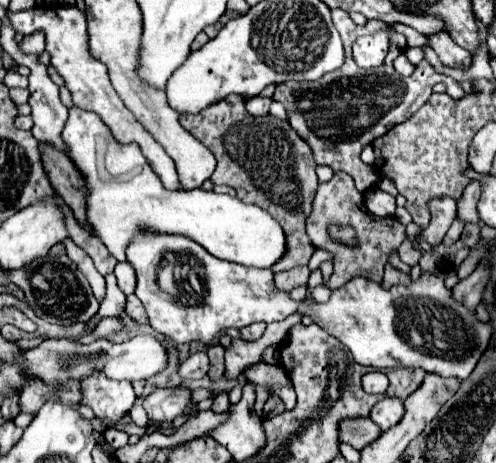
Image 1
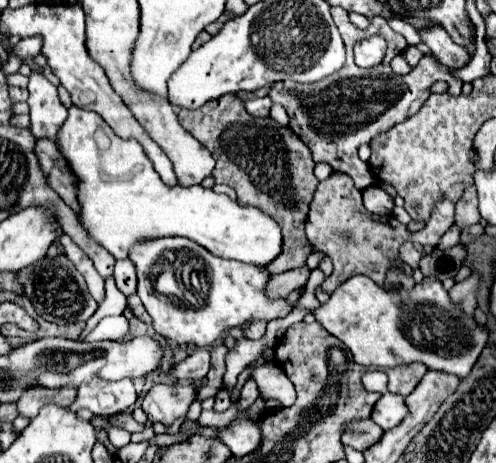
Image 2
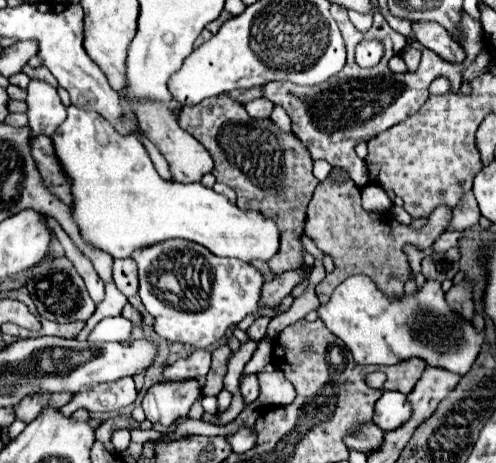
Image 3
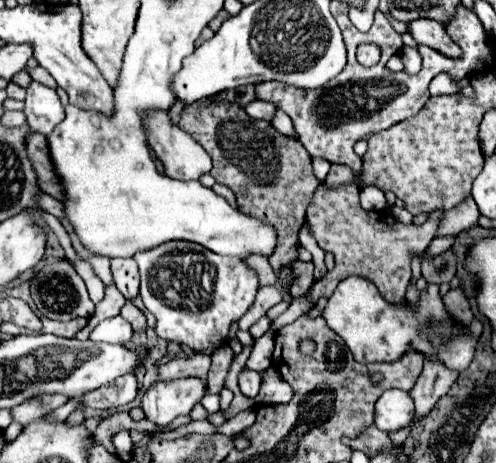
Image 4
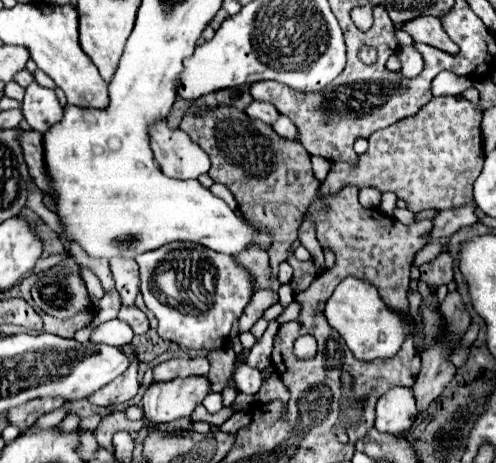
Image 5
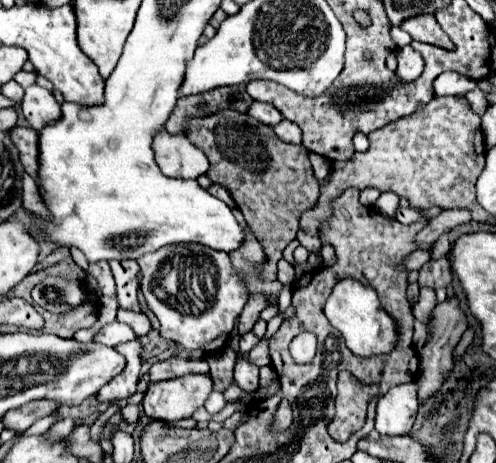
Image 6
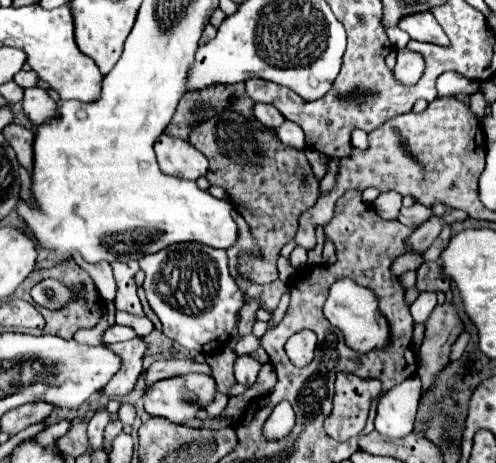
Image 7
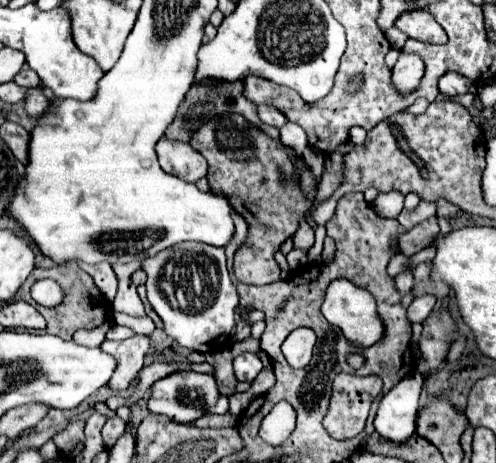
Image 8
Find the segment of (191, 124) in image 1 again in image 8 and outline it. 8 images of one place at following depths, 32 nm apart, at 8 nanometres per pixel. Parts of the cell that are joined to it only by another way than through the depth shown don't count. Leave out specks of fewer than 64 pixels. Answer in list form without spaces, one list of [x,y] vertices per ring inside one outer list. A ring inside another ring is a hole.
[[[240,114],[218,116],[206,122],[190,140],[190,146],[208,160],[208,182],[214,194],[228,198],[232,208],[244,216],[250,226],[252,238],[234,254],[234,276],[244,284],[270,284],[280,278],[280,266],[274,260],[274,252],[280,244],[294,236],[298,220],[312,206],[314,194],[304,198],[300,188],[292,184],[292,174],[298,168],[292,164],[290,154],[262,130],[252,126]],[[280,172],[286,174],[286,182],[280,182]]]

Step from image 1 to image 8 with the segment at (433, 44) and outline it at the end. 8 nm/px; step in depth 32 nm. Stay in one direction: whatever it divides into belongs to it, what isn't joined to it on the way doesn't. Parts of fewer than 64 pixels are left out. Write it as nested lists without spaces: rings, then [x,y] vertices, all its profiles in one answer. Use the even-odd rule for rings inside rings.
[[[426,10],[406,12],[406,14],[398,16],[394,26],[400,32],[404,32],[410,38],[420,40],[420,42],[428,42],[428,44],[446,44],[448,42],[448,36],[446,36],[444,28]]]

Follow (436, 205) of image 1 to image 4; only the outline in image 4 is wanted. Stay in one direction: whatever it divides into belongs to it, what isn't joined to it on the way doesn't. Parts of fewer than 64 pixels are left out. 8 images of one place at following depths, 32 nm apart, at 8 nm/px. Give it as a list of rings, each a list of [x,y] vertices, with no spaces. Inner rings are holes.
[[[320,184],[308,206],[306,220],[316,238],[320,238],[320,246],[336,246],[336,266],[334,270],[326,272],[324,278],[316,280],[308,290],[308,298],[312,300],[312,304],[316,304],[316,300],[320,298],[330,298],[334,288],[348,276],[360,276],[370,280],[380,290],[384,300],[390,300],[390,304],[406,304],[412,256],[414,252],[424,252],[424,248],[430,244],[436,234],[440,214],[442,210],[436,210],[424,224],[404,226],[402,222],[392,220],[392,214],[364,210],[358,202],[356,184],[344,184],[336,190],[324,188],[324,184]],[[322,232],[328,234],[324,236],[324,240],[320,236]]]

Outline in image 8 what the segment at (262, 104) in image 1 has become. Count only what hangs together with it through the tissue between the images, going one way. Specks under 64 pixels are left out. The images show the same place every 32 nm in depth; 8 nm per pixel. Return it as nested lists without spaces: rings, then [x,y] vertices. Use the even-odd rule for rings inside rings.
[[[258,106],[258,116],[262,122],[276,126],[276,128],[282,128],[288,122],[288,118],[284,118],[284,114],[280,110],[276,110],[274,106]]]

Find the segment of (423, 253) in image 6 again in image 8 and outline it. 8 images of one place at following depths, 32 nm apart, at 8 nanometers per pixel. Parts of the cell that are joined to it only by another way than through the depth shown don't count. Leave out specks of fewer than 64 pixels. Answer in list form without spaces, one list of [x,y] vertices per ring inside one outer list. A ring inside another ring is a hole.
[[[394,254],[392,260],[390,260],[390,264],[388,264],[388,276],[396,276],[396,274],[400,274],[400,272],[404,270],[406,260],[408,260],[408,258],[402,256],[402,254]]]

